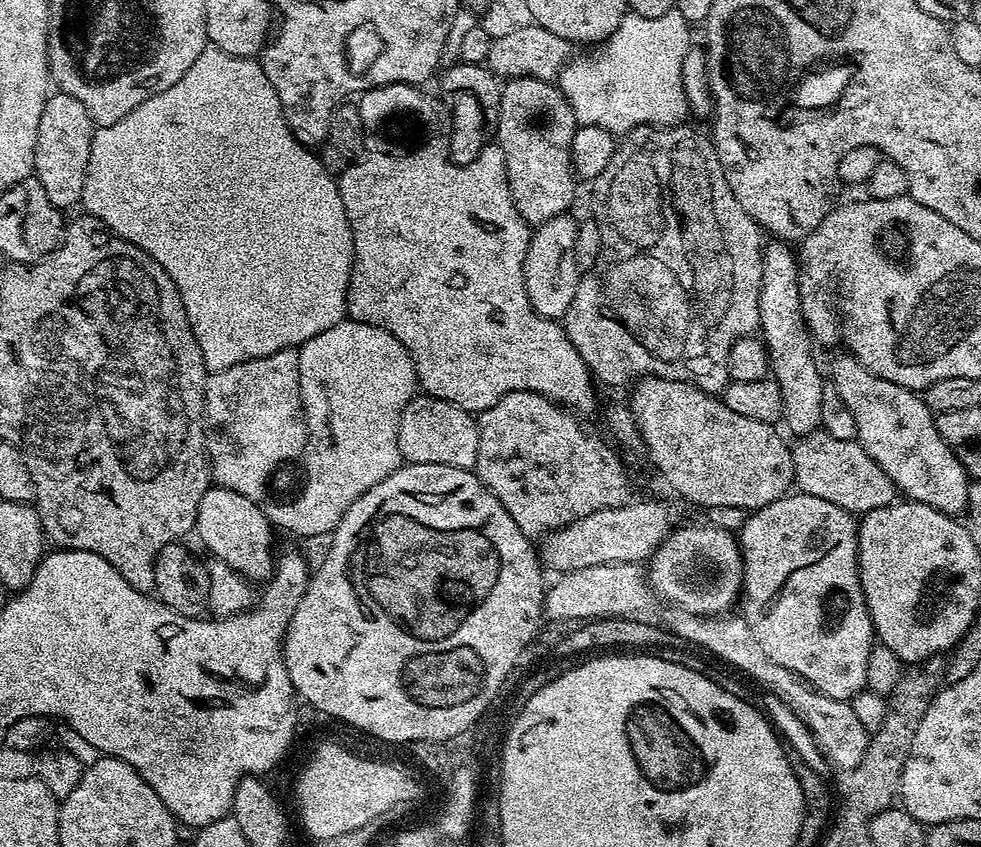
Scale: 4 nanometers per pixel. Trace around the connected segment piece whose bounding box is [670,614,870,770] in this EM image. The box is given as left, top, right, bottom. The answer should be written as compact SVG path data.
M676 614L670 624L670 631L674 635L680 635L698 647L712 652L718 659L732 664L740 673L749 680L761 684L772 696L777 696L788 708L793 708L798 715L804 719L806 727L812 731L820 752L836 768L851 770L862 762L862 754L866 754L866 746L870 739L868 733L858 722L851 703L847 700L830 698L822 694L818 689L802 680L798 674L786 670L786 666L778 666L770 658L766 658L762 646L754 642L754 634L750 626L739 615L721 614L719 616L689 616L687 614Z

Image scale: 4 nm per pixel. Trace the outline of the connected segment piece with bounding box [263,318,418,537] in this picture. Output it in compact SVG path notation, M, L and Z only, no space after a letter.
M345 318L330 330L322 330L301 344L298 358L300 397L304 403L304 421L308 427L308 443L304 445L304 489L289 504L263 505L264 516L273 529L297 532L300 536L324 536L335 532L342 514L366 490L378 486L382 478L401 467L398 450L398 426L402 410L417 395L416 367L412 356L385 328L376 328L360 320Z

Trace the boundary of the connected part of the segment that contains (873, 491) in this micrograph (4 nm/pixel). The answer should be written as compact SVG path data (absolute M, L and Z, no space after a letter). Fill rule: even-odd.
M817 430L799 437L795 443L791 445L791 450L796 471L794 484L799 491L814 498L826 498L826 502L834 502L834 506L842 506L842 510L853 514L897 503L894 482L890 482L886 470L882 470L882 466L878 466L878 462L874 462L874 458L870 458L856 440L830 438L830 434Z

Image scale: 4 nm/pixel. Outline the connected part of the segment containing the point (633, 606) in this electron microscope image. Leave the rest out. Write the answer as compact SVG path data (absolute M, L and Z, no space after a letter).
M606 564L606 565L596 565L592 567L586 568L577 568L572 571L565 571L562 575L559 575L559 578L552 586L547 589L545 593L545 615L548 618L552 618L554 620L576 620L572 622L582 622L589 619L608 619L611 616L618 616L621 618L632 618L637 614L640 614L640 611L643 610L644 607L647 606L651 600L654 600L654 593L648 583L648 577L646 575L645 569L641 567L640 564Z

